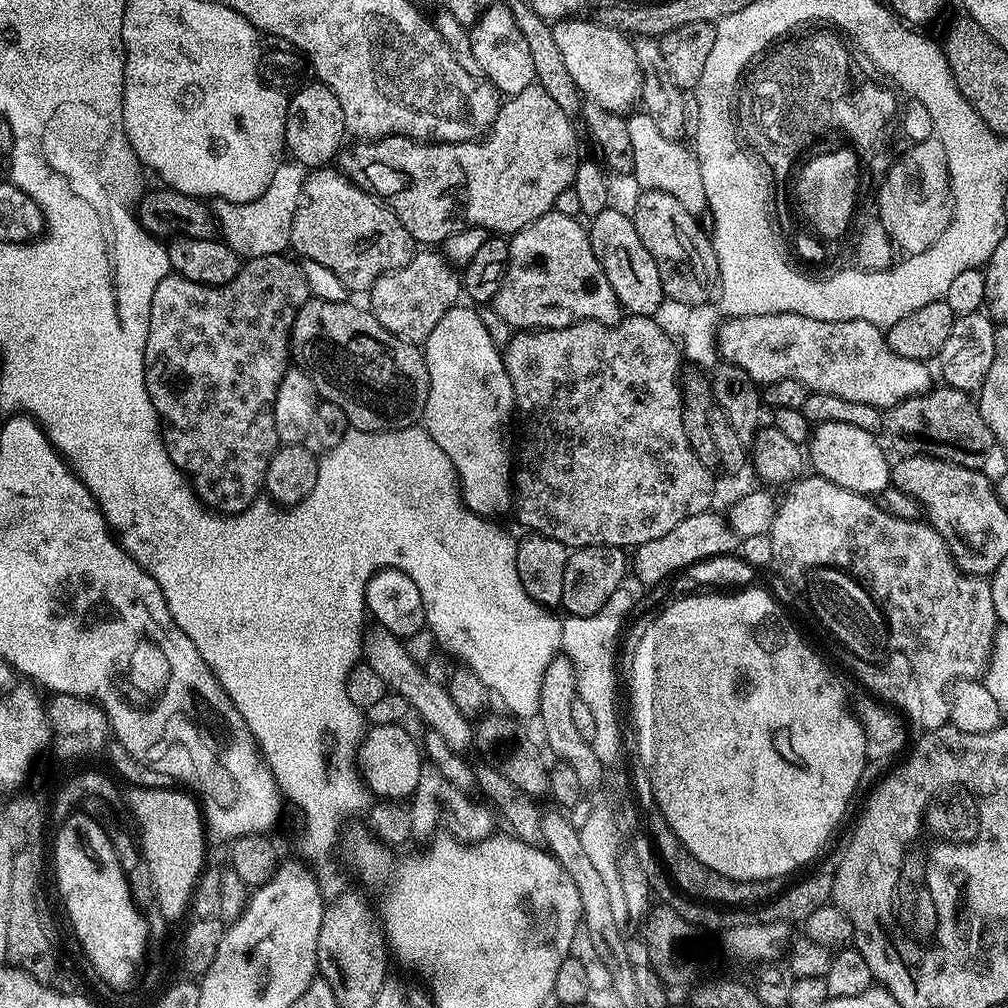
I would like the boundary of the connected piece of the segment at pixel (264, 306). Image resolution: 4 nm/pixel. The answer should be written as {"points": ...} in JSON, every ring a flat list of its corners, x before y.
{"points":[[279,254,245,259,240,265,238,275,225,284,199,284,190,282,190,278,169,274,162,278,162,282,158,282,158,287,154,289,154,298,150,302,150,326,144,351,144,377,156,417,160,419,160,435,164,438,164,448,168,451,174,466,178,466,180,471,190,478,201,501,221,514,246,510,258,499,264,488,264,475,270,466,270,458,280,444,274,426,274,398,278,394,278,386,285,372,290,367,290,341,296,315,310,298,303,267,295,259,287,260,286,257,287,255]]}

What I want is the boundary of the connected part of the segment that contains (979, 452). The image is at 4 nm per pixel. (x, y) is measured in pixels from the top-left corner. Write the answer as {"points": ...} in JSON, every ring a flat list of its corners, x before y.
{"points":[[933,386,907,408,909,420,900,416,892,424,896,431,892,440,896,443,897,453,933,456,963,468,980,470,985,467,984,459,991,454,992,448,994,452,992,431,982,418,979,403,969,393,947,386]]}

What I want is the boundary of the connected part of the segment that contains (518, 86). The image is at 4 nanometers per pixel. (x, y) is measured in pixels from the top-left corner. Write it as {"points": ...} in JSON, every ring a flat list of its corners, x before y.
{"points":[[493,2,480,15,480,21,471,25,470,46,474,50,474,58,478,58,478,66,482,66,484,71,483,79,505,97,526,90,535,81,536,71,530,59,530,49,526,46,526,38,522,38,522,30,518,30,514,14,510,14,503,2]]}

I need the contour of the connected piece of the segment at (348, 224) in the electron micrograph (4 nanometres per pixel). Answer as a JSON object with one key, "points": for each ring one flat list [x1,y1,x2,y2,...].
{"points":[[332,166,307,173,294,210,290,238,291,251,296,251,297,257,322,262,326,270,334,270,352,294,367,293,378,277,406,266,418,251,406,226,383,200]]}

